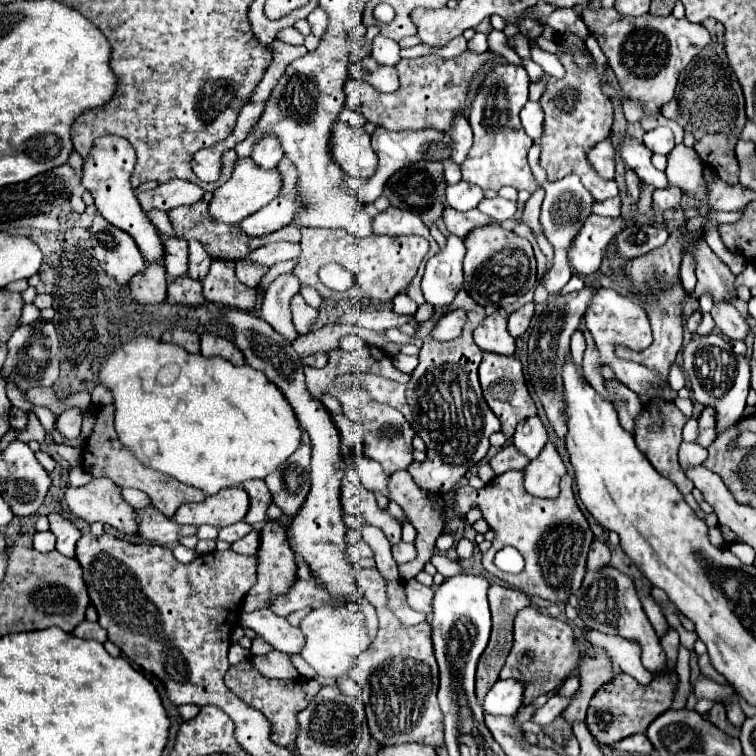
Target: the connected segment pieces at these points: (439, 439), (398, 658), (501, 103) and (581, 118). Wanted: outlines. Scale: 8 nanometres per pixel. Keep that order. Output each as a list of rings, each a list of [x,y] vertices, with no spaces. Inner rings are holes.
[[[459,288],[449,308],[435,308],[435,314],[430,321],[417,325],[415,336],[423,340],[423,346],[419,352],[419,366],[413,370],[411,380],[407,382],[407,404],[411,406],[411,412],[403,400],[405,398],[403,384],[397,384],[383,376],[367,376],[363,380],[363,386],[367,388],[371,398],[379,404],[393,406],[399,412],[403,412],[405,418],[411,418],[413,430],[427,444],[425,462],[413,461],[407,468],[413,480],[427,492],[441,494],[441,492],[449,492],[451,488],[455,488],[459,478],[465,476],[465,472],[473,468],[487,454],[489,436],[501,430],[501,422],[491,412],[487,402],[483,400],[479,378],[477,378],[481,350],[473,342],[473,330],[483,318],[485,318],[483,306],[479,306],[463,288]],[[457,308],[467,312],[463,334],[449,342],[433,340],[429,334],[440,316]]]
[[[361,568],[357,582],[379,616],[377,638],[349,670],[349,676],[363,688],[369,732],[379,744],[423,742],[439,746],[443,742],[443,714],[437,704],[439,670],[433,656],[431,626],[429,622],[405,626],[385,608],[385,580],[377,568]]]
[[[495,64],[485,74],[469,106],[469,122],[473,128],[473,146],[467,160],[461,164],[463,180],[475,186],[499,190],[503,186],[513,186],[517,190],[535,192],[539,188],[529,164],[527,152],[533,140],[525,134],[519,110],[527,104],[529,96],[529,76],[523,66],[515,64]]]
[[[563,50],[555,56],[565,66],[565,76],[563,78],[549,76],[547,88],[539,100],[539,104],[545,112],[543,136],[539,140],[535,140],[535,144],[541,148],[541,168],[547,172],[549,182],[565,178],[569,174],[577,174],[581,178],[583,186],[591,192],[595,202],[615,198],[619,194],[615,180],[601,180],[585,158],[585,154],[591,146],[609,138],[611,122],[613,122],[611,100],[601,88],[597,64],[591,62],[587,68],[581,68],[575,64],[575,56],[569,50]]]

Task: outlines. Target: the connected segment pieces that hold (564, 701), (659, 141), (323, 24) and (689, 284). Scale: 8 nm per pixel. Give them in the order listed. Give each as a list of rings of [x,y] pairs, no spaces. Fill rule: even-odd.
[[[559,694],[551,696],[551,698],[549,698],[549,702],[547,702],[543,708],[539,708],[539,710],[535,712],[533,722],[535,722],[535,724],[539,724],[539,726],[551,724],[557,716],[561,716],[561,712],[571,704],[571,700],[573,700],[573,698],[575,698],[575,696],[569,696],[569,698],[559,696]]]
[[[667,126],[655,128],[651,132],[645,132],[643,136],[643,144],[655,152],[655,154],[669,154],[673,150],[673,132]]]
[[[315,8],[309,16],[307,16],[309,24],[311,24],[311,32],[321,38],[325,34],[325,28],[327,28],[327,12],[323,8]]]
[[[687,252],[683,254],[683,264],[681,264],[681,284],[687,292],[693,292],[695,288],[695,262]]]

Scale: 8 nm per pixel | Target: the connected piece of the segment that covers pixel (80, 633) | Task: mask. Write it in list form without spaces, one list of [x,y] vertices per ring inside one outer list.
[[[81,622],[75,630],[73,630],[73,636],[81,638],[81,640],[97,640],[101,644],[105,644],[107,640],[107,630],[103,630],[97,622]]]

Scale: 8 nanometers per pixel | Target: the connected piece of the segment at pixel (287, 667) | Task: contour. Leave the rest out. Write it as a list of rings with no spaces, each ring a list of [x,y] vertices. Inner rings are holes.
[[[271,650],[265,656],[253,656],[251,658],[255,670],[259,670],[259,674],[265,674],[265,678],[277,678],[277,680],[289,680],[289,678],[297,678],[297,670],[293,668],[293,664],[289,662],[289,656],[277,650]]]

